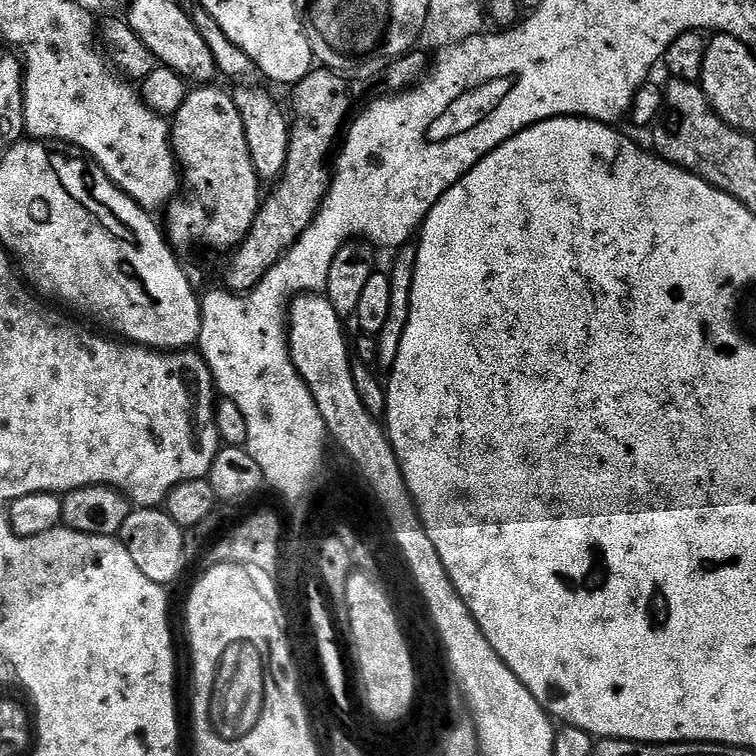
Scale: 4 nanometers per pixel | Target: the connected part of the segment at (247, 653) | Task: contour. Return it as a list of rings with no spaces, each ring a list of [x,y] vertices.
[[[237,648],[229,652],[225,660],[219,661],[216,681],[210,687],[207,713],[212,723],[211,731],[225,738],[244,736],[254,726],[258,726],[260,707],[264,705],[266,674],[264,659],[256,648]]]

